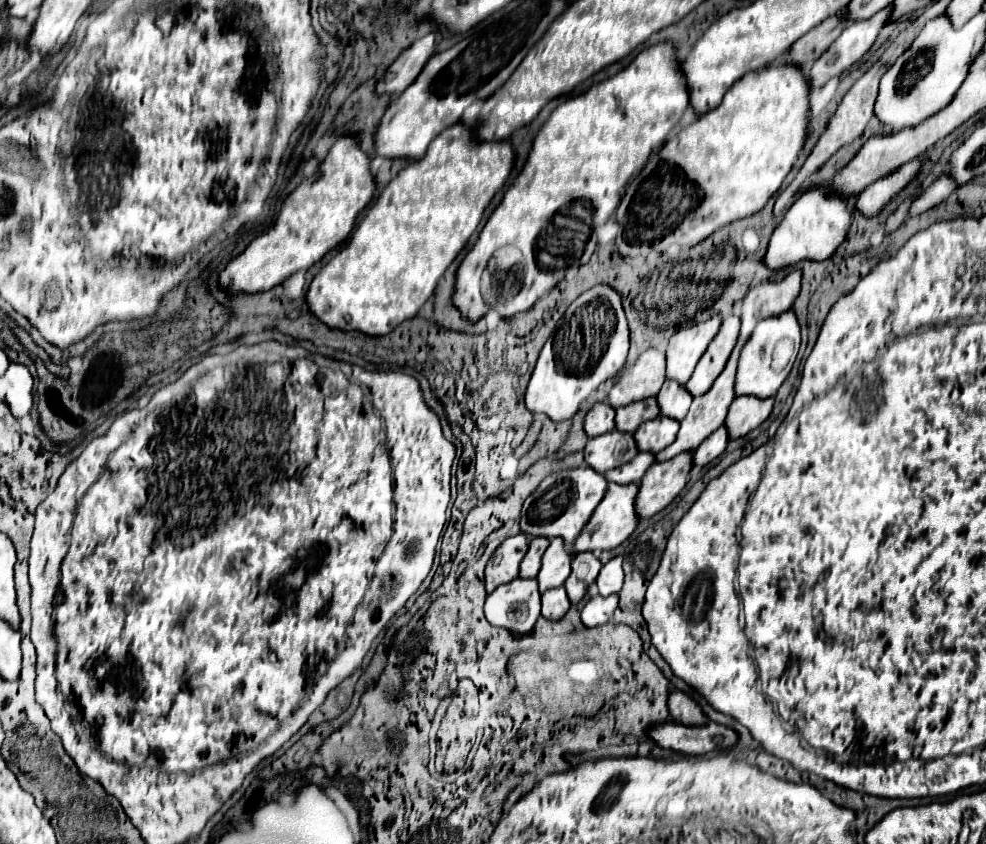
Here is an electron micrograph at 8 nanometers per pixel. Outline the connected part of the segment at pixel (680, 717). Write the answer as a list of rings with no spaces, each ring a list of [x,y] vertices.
[[[673,690],[669,696],[669,710],[671,710],[671,718],[679,724],[695,724],[701,726],[707,720],[705,712],[701,710],[701,704],[695,702],[689,694],[681,692],[681,690]]]

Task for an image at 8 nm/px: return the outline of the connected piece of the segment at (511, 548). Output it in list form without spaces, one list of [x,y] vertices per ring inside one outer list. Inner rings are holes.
[[[517,534],[507,538],[493,554],[491,562],[485,568],[485,584],[487,592],[491,594],[497,586],[511,582],[517,578],[517,570],[521,564],[521,558],[525,556],[525,550],[529,550],[529,536],[527,534]]]

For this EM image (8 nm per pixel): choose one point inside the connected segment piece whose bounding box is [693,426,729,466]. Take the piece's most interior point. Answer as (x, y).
(715, 445)

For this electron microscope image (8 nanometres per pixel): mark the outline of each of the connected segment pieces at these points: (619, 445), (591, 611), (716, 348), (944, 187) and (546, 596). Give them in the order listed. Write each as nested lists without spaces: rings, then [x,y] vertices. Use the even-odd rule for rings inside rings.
[[[613,430],[611,434],[601,434],[587,442],[585,462],[597,472],[605,474],[607,470],[613,470],[633,460],[637,452],[639,450],[637,450],[637,442],[633,442],[633,434]]]
[[[611,594],[611,596],[595,596],[591,598],[583,612],[581,612],[581,620],[585,626],[601,626],[601,624],[607,624],[613,616],[613,612],[617,610],[617,602],[619,602],[619,596],[617,594]]]
[[[727,316],[723,320],[719,334],[715,336],[715,340],[707,348],[707,352],[701,356],[701,362],[697,364],[697,370],[693,372],[693,378],[685,384],[685,388],[693,396],[705,394],[713,386],[717,376],[723,372],[723,368],[729,360],[729,354],[733,352],[733,346],[737,344],[739,328],[741,328],[739,316]]]
[[[947,174],[941,176],[937,182],[933,182],[933,184],[913,202],[913,206],[911,206],[911,216],[917,216],[917,214],[921,214],[921,212],[925,212],[925,210],[929,210],[929,208],[933,208],[933,206],[937,206],[939,202],[947,200],[957,188],[959,188],[959,186],[953,182],[953,178],[949,178]]]
[[[553,588],[543,592],[541,596],[541,604],[543,604],[543,616],[549,620],[559,620],[565,616],[565,612],[569,610],[569,598],[565,594],[565,588]]]

